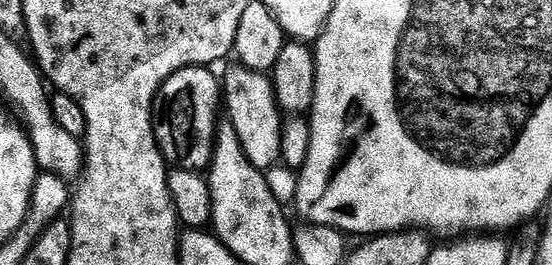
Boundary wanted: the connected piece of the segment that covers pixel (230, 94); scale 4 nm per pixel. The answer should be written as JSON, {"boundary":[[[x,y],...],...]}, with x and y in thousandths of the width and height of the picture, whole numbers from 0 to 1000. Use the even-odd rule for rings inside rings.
{"boundary":[[[428,242],[400,291],[400,366],[408,385],[408,426],[428,483],[429,521],[462,638],[489,645],[513,577],[513,487],[505,475],[509,415],[498,377],[498,328],[493,294],[482,275],[466,275]]]}

